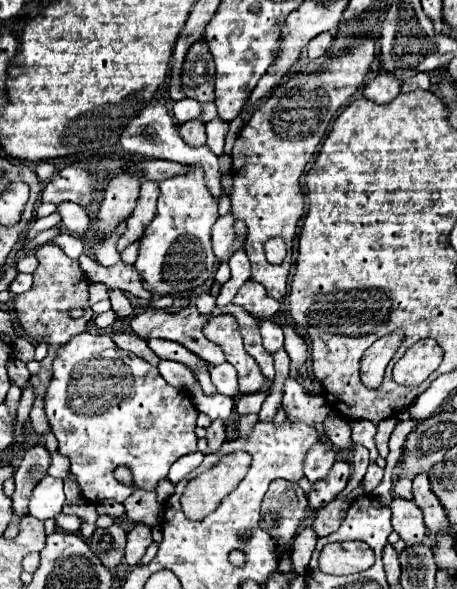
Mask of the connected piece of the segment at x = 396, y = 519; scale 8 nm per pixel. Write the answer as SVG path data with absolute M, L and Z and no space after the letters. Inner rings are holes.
M396 496L390 504L390 510L392 510L392 526L404 542L410 542L410 544L424 542L426 526L424 526L420 508L412 500L404 500Z

